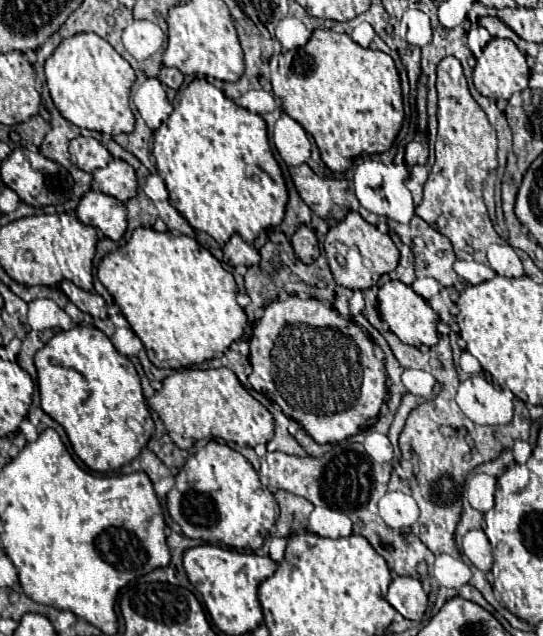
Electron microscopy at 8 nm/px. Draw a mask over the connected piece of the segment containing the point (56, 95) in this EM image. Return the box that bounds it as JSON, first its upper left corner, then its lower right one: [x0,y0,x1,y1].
[44,33,136,135]

